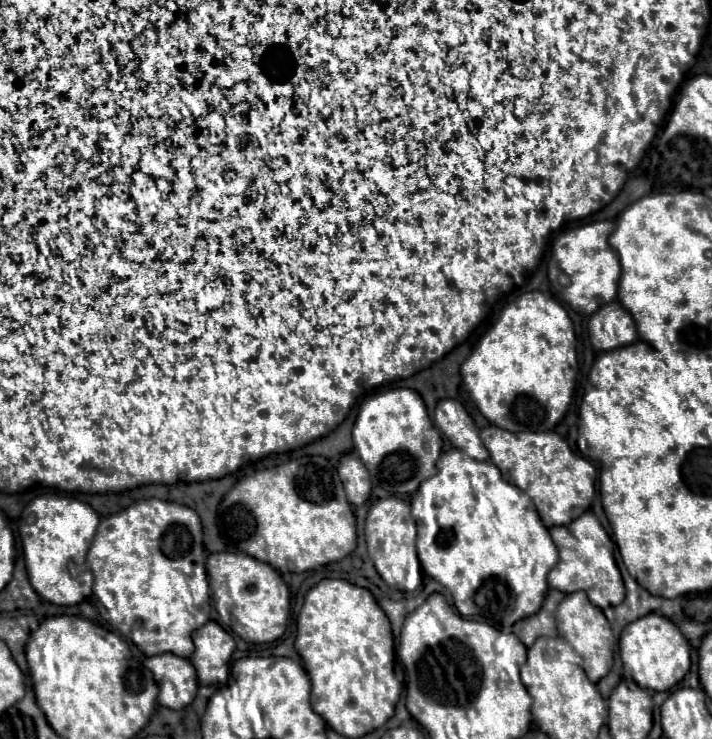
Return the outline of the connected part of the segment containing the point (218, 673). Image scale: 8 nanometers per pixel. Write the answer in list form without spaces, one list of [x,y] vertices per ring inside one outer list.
[[[215,621],[205,623],[193,633],[195,653],[191,663],[201,685],[225,683],[229,677],[229,659],[235,651],[233,637]]]

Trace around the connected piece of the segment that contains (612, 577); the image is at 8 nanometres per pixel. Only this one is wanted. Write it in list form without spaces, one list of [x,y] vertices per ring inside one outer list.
[[[591,511],[569,525],[551,527],[549,533],[559,549],[559,563],[549,571],[547,577],[553,589],[559,589],[563,593],[585,591],[589,600],[601,609],[619,605],[623,601],[625,587],[615,561],[613,541]]]

